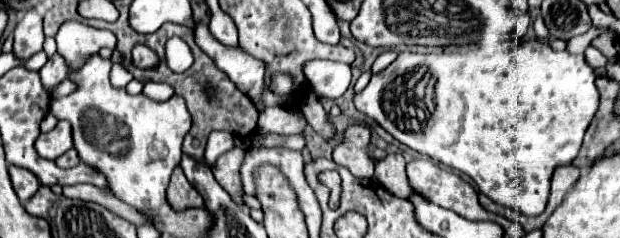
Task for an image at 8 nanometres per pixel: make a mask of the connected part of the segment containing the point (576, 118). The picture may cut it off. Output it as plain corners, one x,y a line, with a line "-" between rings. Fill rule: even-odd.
531,39
505,41
499,47
467,45
453,53
395,59
385,71
371,77
369,85
355,95
353,103
357,111
377,121
399,143
469,175
479,191
495,203
535,217
545,211
553,171
559,165
569,165
577,157
583,135
599,107
599,91
595,87
595,73
583,55
571,55
569,51
557,53
549,43
-
427,71
433,71
433,79
437,79
437,107
433,115
429,115
425,95
417,91

